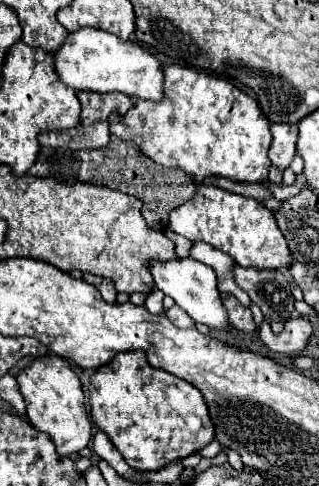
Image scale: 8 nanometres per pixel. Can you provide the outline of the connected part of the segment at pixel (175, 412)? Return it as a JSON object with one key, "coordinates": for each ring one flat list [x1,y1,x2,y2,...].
{"coordinates":[[122,352,108,364,100,366,90,378,90,416,100,432,104,432,116,450,122,454,128,466,134,470,160,470,170,462,184,460,186,456,200,452,214,440,214,424,208,414,206,400,202,392,190,382,160,370,152,368,146,362,144,352]]}

